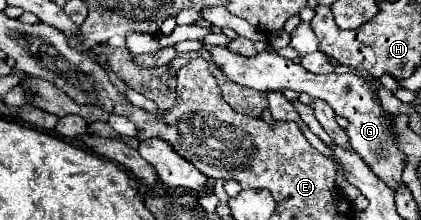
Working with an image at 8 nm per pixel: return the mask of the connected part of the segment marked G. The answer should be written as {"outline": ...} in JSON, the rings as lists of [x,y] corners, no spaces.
{"outline":[[[203,43],[203,49],[211,53],[211,59],[215,67],[235,81],[237,85],[257,89],[257,91],[283,91],[283,89],[293,89],[297,93],[307,93],[313,99],[323,99],[337,115],[343,115],[349,121],[349,127],[345,129],[351,147],[361,155],[361,159],[371,167],[371,171],[393,191],[397,191],[403,183],[401,173],[405,169],[405,153],[397,149],[397,137],[389,119],[389,113],[381,107],[381,101],[377,99],[373,87],[361,79],[355,73],[345,73],[345,75],[315,75],[307,73],[299,63],[289,61],[277,53],[257,53],[255,57],[243,57],[237,55],[225,47],[213,47]]]}

